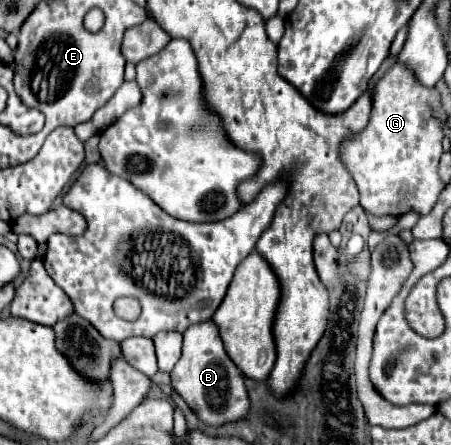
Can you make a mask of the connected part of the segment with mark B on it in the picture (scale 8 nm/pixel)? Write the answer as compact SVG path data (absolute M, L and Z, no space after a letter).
M204 321L184 331L182 357L174 365L170 379L172 387L184 399L184 403L198 415L202 423L210 427L242 421L250 413L250 397L244 385L244 377L226 355L218 337L218 327L212 321Z

